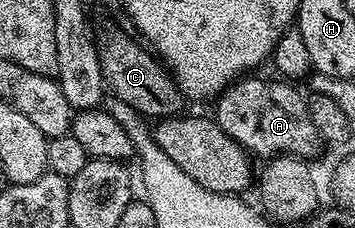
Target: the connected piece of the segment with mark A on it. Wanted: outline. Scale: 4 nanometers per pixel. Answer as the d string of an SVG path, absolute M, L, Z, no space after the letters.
M246 76L226 87L216 99L218 107L212 117L236 144L246 149L247 154L269 160L279 154L295 154L298 158L313 159L320 147L320 139L310 119L307 99L297 90L297 85L286 80L269 82L266 78Z

